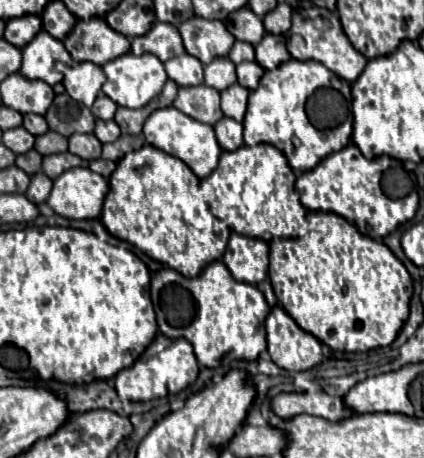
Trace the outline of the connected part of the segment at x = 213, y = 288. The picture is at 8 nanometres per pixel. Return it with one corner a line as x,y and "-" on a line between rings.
212,262
198,278
190,280
184,278
180,272
170,270
170,268
162,268
154,274
152,284
150,284
150,294
152,294
152,302
154,302
154,312
156,312
156,320
158,320
158,328
164,336
168,338
184,338
192,344
194,354
200,362
200,366
204,368
218,368
220,360
234,352
236,360
244,360
244,362
252,362
260,356
260,352
266,350
266,330
264,330
264,320
270,312
264,294
244,282
236,282
232,278
232,274
228,274
228,268
222,262

